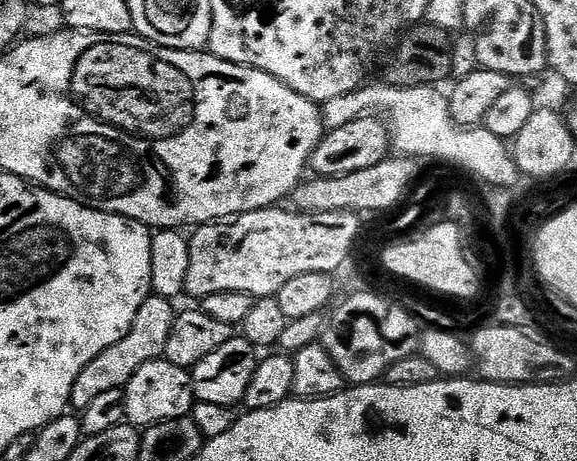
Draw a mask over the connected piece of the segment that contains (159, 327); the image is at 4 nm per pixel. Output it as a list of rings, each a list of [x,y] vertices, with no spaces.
[[[157,295],[147,296],[143,300],[140,311],[136,311],[136,319],[132,319],[128,335],[124,335],[120,343],[112,343],[112,347],[96,355],[96,359],[92,359],[92,363],[88,363],[84,371],[80,371],[70,396],[70,405],[76,407],[75,410],[86,409],[88,403],[92,403],[92,399],[97,399],[99,395],[104,395],[108,391],[125,390],[132,375],[136,375],[136,371],[140,371],[144,363],[159,360],[165,354],[168,335],[172,331],[172,323],[176,316],[176,309],[170,305],[173,304],[167,298]]]

